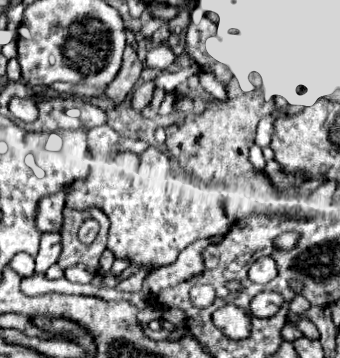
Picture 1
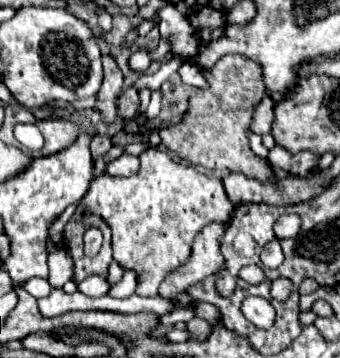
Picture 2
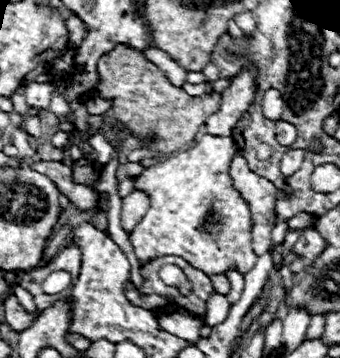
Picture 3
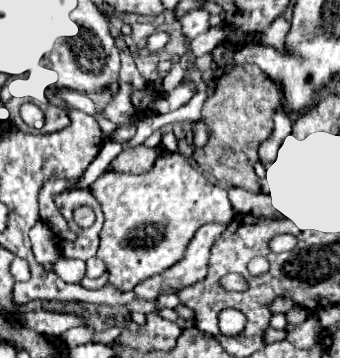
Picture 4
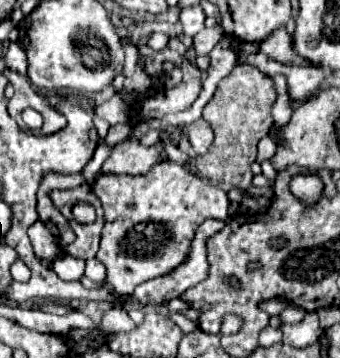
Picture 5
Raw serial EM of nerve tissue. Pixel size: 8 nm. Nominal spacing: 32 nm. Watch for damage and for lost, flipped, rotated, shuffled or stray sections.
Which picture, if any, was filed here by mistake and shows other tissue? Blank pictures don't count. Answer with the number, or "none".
none

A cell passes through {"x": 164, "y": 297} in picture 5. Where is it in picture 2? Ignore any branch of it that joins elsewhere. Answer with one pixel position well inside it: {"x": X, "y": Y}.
{"x": 208, "y": 258}

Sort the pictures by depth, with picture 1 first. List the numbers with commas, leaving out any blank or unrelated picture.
1, 2, 3, 4, 5

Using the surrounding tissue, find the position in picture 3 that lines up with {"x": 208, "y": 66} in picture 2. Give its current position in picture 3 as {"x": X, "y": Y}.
{"x": 100, "y": 85}

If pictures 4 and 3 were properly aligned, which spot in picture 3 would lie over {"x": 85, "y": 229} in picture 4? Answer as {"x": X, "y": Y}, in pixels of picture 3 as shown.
{"x": 181, "y": 278}

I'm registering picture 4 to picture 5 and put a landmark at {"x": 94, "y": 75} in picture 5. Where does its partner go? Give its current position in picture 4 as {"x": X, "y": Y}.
{"x": 93, "y": 77}

